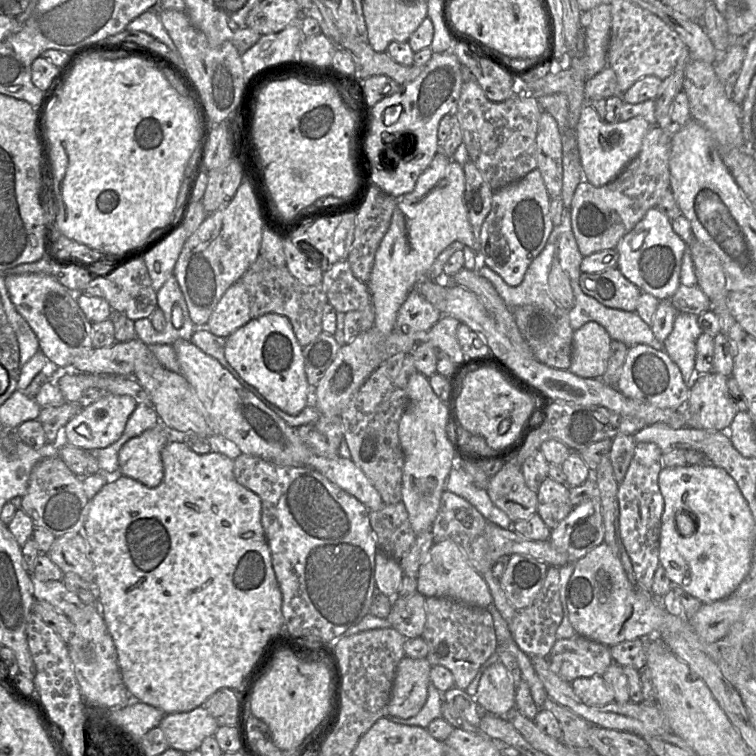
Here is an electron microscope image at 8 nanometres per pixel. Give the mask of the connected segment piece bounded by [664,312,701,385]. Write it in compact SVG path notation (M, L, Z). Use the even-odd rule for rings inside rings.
M678 312L673 329L664 341L664 350L678 366L686 385L695 369L696 341L700 333L697 316Z

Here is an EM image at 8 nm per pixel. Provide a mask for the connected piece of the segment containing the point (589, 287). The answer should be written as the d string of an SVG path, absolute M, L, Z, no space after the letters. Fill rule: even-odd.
M617 267L599 273L581 273L579 285L584 294L602 305L627 312L636 310L642 292Z

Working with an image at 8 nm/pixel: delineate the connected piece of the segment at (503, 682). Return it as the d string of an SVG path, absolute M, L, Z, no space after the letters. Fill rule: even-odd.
M497 661L484 671L474 698L483 713L495 716L506 716L515 707L515 685L501 662Z

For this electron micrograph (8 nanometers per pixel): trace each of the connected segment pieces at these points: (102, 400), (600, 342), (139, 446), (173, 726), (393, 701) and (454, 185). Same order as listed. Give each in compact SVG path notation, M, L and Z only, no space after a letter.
M103 393L97 401L87 407L81 408L58 431L58 445L68 444L83 450L106 448L121 437L126 422L136 406L137 403L131 396Z
M587 322L574 331L569 371L582 378L601 379L610 354L612 339L597 322Z
M162 424L128 440L118 453L122 475L148 488L157 487L164 475L161 451L168 442L168 430Z
M199 706L188 712L165 715L159 727L170 748L191 752L199 750L206 737L214 736L219 725L203 706Z
M426 658L401 659L387 704L388 715L407 719L420 712L427 700L431 667Z
M451 160L445 177L418 202L398 201L389 229L376 251L367 287L374 308L374 328L389 335L398 310L416 284L423 280L437 256L452 242L459 241L474 249L475 238L464 201L463 165Z

